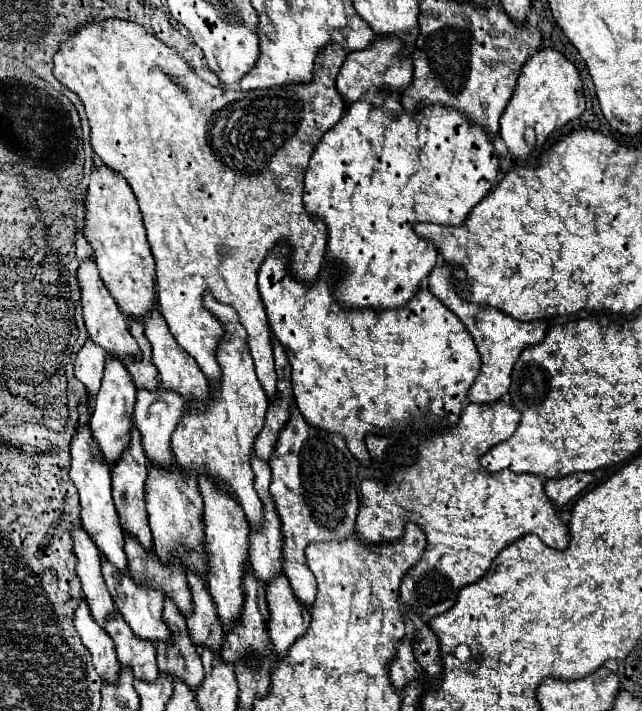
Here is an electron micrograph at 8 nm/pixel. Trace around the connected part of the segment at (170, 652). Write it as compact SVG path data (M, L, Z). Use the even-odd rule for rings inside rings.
M166 597L164 599L164 623L170 629L170 639L156 643L158 667L162 673L170 673L174 679L182 679L194 691L198 691L204 679L204 669L194 641L188 635L186 619L178 607Z

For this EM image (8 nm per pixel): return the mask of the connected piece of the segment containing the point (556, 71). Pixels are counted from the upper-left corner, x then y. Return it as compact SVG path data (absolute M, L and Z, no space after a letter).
M546 47L536 51L522 65L514 93L500 119L500 137L514 157L528 159L535 145L542 145L554 129L560 129L568 121L580 117L582 111L584 93L576 67L562 53Z

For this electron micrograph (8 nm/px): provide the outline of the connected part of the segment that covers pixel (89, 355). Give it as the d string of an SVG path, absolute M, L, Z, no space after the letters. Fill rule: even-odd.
M88 339L76 355L76 361L74 361L76 379L86 385L86 389L92 397L100 389L104 363L106 363L106 351L102 347L98 347L96 343L92 343L92 339Z

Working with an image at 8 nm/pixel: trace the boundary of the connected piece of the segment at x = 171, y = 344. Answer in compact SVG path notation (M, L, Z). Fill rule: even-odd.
M154 301L154 307L152 311L146 315L146 337L152 345L152 359L154 359L154 365L160 373L160 383L168 389L174 389L178 391L186 401L198 401L198 403L206 403L208 401L208 395L210 395L210 387L208 387L208 381L206 381L206 375L202 373L202 369L198 367L196 359L190 357L174 339L174 335L170 333L164 317L160 315L158 311L158 303Z

